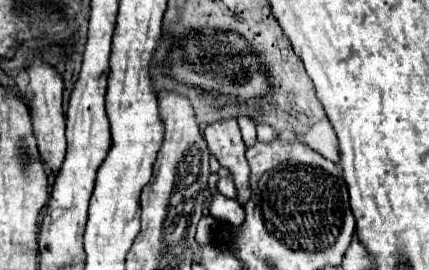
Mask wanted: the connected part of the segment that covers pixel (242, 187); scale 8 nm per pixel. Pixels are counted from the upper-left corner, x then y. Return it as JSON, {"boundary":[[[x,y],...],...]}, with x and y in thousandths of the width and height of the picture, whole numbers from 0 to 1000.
{"boundary":[[[545,441],[485,463],[476,485],[476,515],[485,530],[490,567],[508,589],[513,619],[527,619],[536,648],[545,656],[545,685],[555,700],[550,744],[569,767],[569,752],[583,737],[583,619],[573,604],[573,537],[559,507],[555,456]]]}

